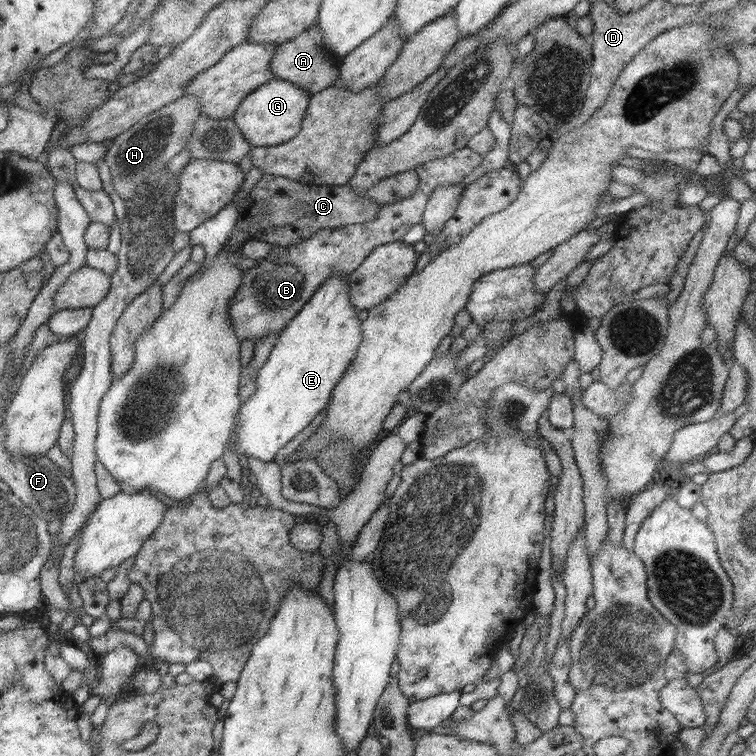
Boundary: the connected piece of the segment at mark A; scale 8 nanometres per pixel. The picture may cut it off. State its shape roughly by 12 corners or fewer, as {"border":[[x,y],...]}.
{"border":[[319,26],[280,42],[271,74],[309,95],[331,86],[340,61]]}

